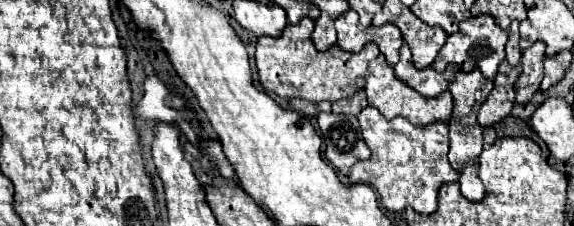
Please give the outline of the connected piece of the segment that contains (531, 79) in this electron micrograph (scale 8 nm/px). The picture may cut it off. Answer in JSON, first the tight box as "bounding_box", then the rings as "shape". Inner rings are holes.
{"bounding_box":[514,41,545,92],"shape":[[[537,41],[529,49],[522,52],[522,73],[514,85],[514,90],[520,90],[527,86],[534,86],[535,92],[539,90],[544,76],[545,43]]]}

